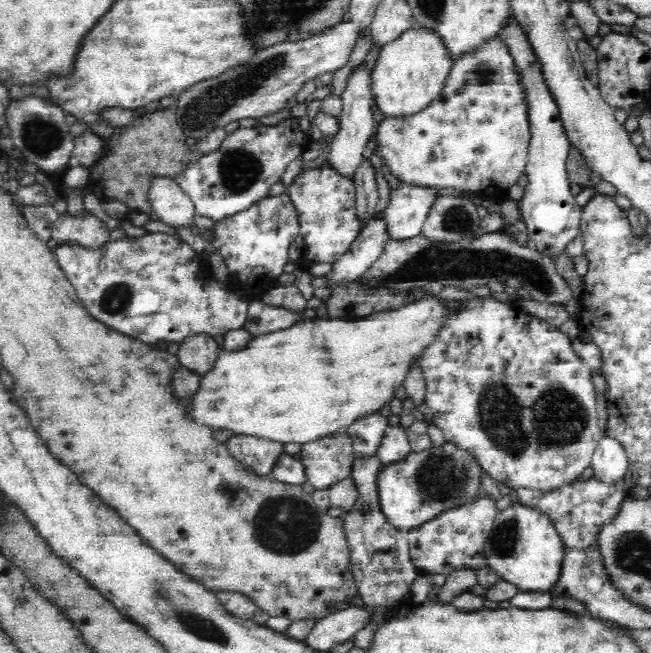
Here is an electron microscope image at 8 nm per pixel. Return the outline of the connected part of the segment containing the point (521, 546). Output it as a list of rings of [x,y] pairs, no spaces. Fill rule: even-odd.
[[[480,484],[468,500],[444,508],[405,532],[412,564],[426,576],[468,569],[476,572],[488,564],[506,582],[520,586],[522,592],[549,593],[564,556],[563,542],[551,516],[519,498],[501,511],[496,502]]]

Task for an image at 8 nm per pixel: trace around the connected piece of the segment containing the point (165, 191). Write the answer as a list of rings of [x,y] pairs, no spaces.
[[[159,177],[152,181],[149,201],[158,220],[174,228],[192,226],[196,215],[194,203],[175,179]]]

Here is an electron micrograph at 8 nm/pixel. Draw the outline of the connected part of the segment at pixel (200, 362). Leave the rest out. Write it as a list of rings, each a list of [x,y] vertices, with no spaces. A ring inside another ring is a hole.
[[[197,333],[186,337],[179,345],[177,359],[182,366],[189,368],[197,375],[212,368],[220,352],[214,336],[207,333]]]

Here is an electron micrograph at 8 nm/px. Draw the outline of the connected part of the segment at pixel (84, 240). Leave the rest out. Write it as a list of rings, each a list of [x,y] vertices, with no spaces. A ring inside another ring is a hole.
[[[66,212],[59,215],[58,220],[53,224],[51,238],[58,247],[74,243],[89,251],[100,251],[110,241],[110,229],[111,227],[96,215],[78,219]]]

